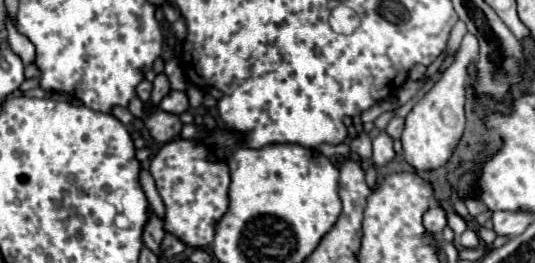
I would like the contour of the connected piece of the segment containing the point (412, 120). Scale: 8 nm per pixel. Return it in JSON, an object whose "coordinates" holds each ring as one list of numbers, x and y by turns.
{"coordinates":[[466,34,454,64,442,74,442,78,432,86,432,90,410,110,404,122,402,146,404,158,416,170,434,170,450,158,458,140,464,132,464,104,466,104,466,82,468,82,468,66,478,56,478,40,472,34]]}

